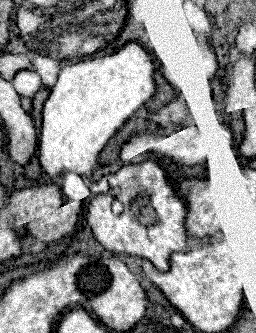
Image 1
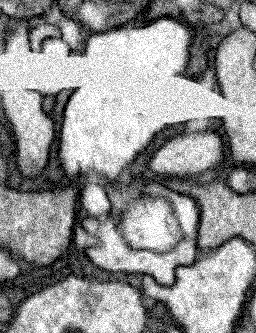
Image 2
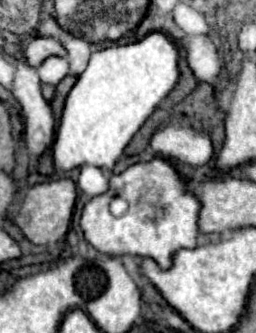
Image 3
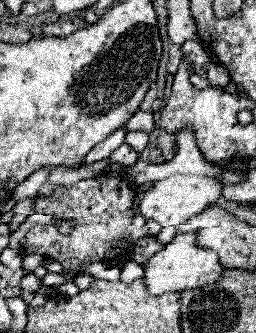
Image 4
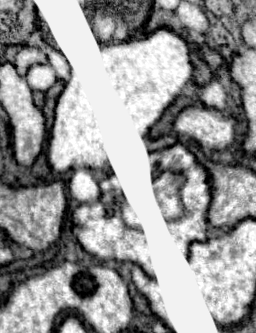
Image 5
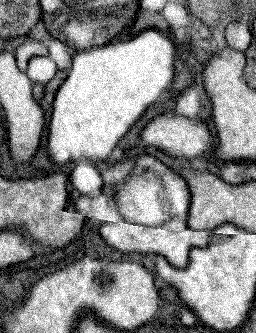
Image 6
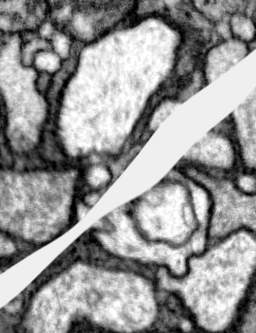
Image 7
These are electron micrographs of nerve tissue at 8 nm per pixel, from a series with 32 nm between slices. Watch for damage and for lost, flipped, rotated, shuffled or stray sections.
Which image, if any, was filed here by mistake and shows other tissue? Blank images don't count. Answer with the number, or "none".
4

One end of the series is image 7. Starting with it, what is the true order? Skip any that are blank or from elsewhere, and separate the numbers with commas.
7, 2, 6, 5, 1, 3

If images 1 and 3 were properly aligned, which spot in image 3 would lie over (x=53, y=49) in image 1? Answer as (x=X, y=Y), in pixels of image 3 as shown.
(x=85, y=32)

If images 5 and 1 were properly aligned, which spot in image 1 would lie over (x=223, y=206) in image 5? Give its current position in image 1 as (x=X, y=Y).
(x=204, y=216)

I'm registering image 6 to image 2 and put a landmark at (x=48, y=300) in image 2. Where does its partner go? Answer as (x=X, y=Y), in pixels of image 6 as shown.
(x=62, y=281)

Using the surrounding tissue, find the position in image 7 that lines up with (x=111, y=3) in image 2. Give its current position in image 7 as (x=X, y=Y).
(x=100, y=9)

